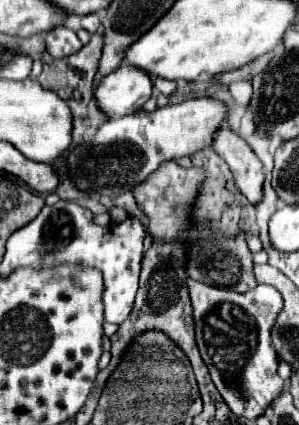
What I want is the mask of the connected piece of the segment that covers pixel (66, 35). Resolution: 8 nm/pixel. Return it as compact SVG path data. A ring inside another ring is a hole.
M58 26L46 34L46 50L52 58L66 58L70 54L76 54L80 48L82 42L78 40L76 32L66 26Z

